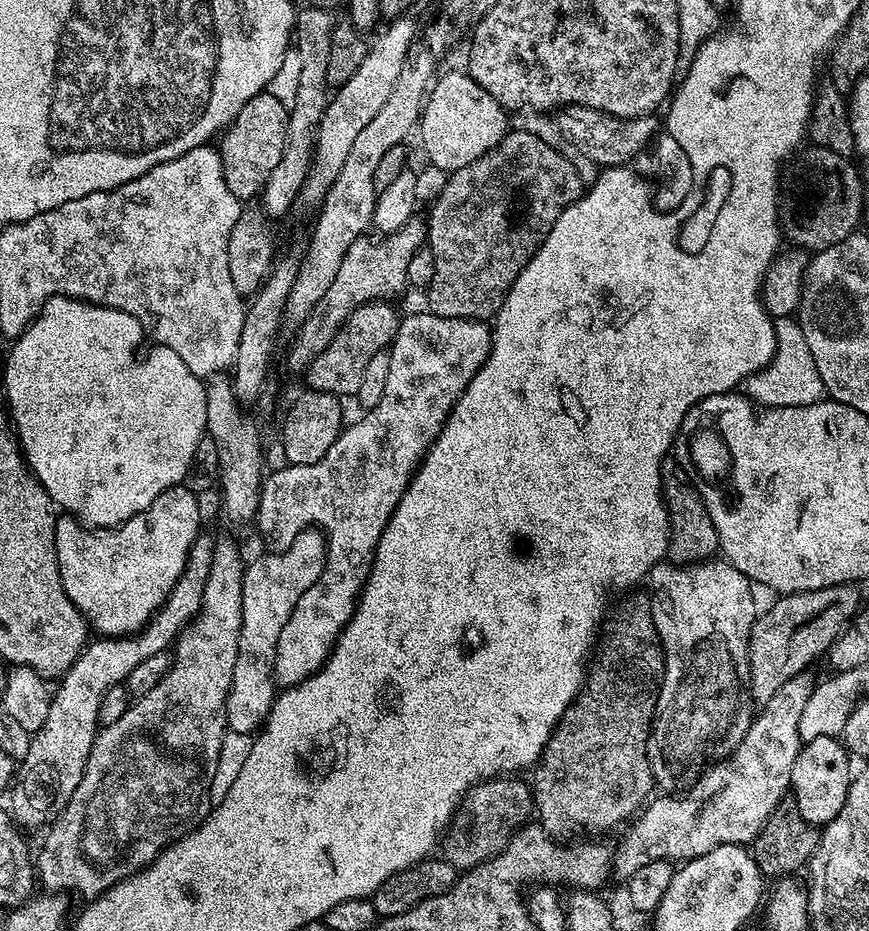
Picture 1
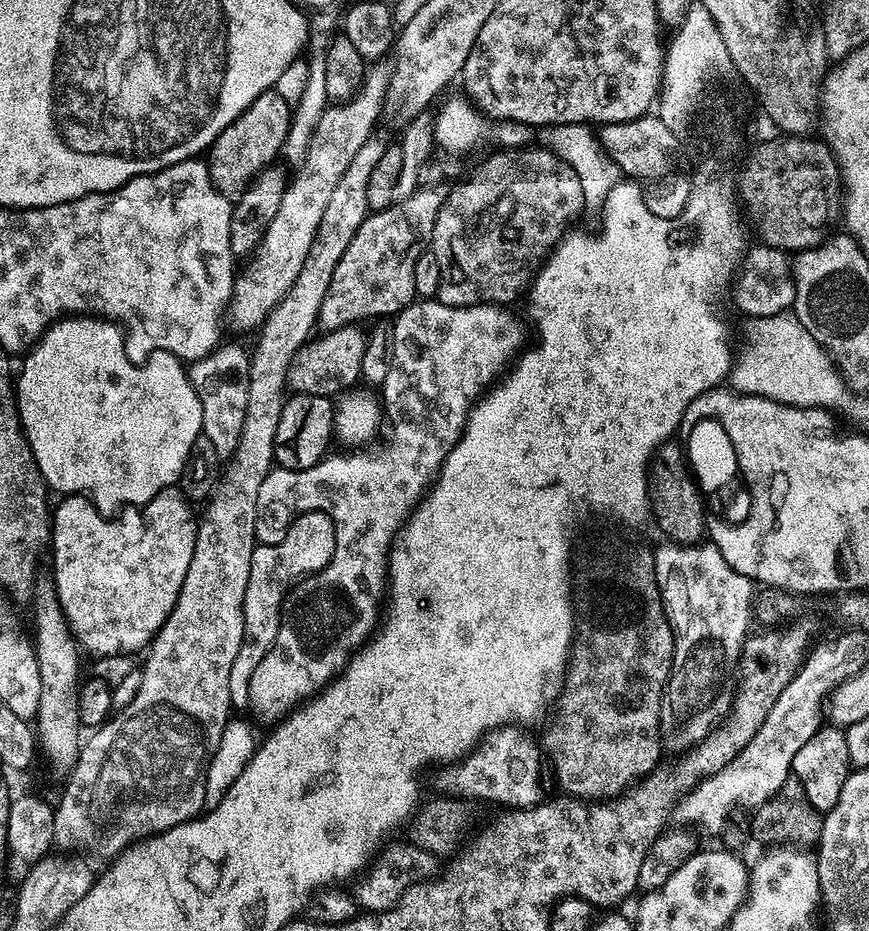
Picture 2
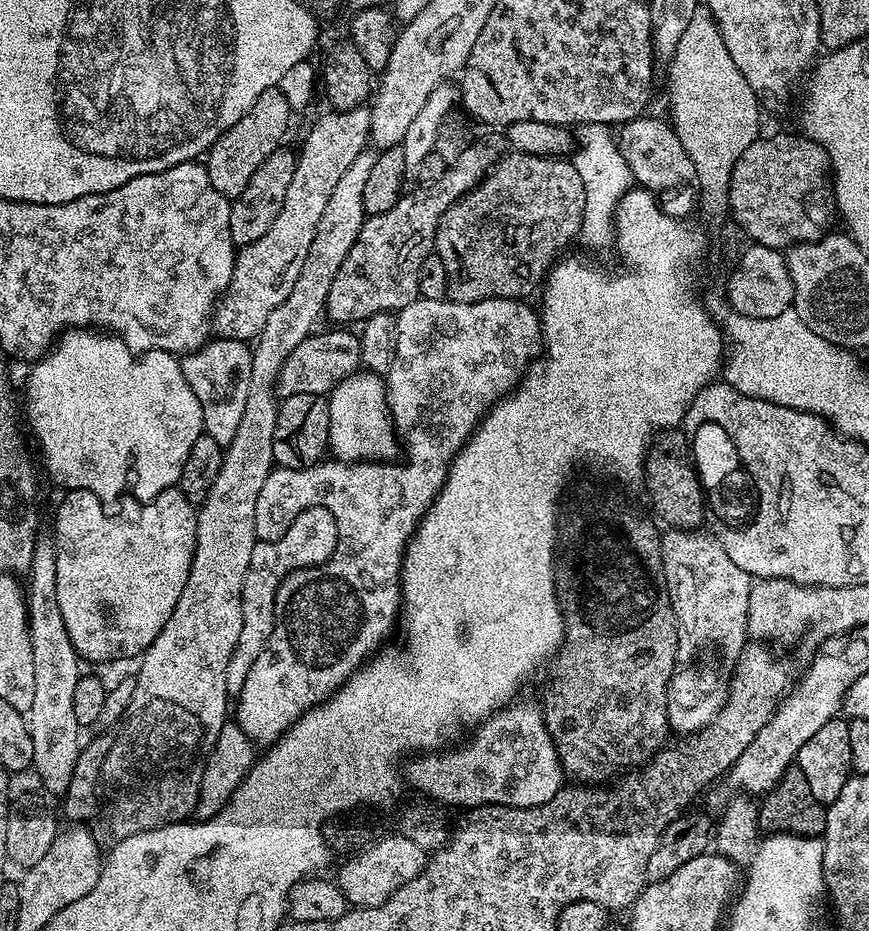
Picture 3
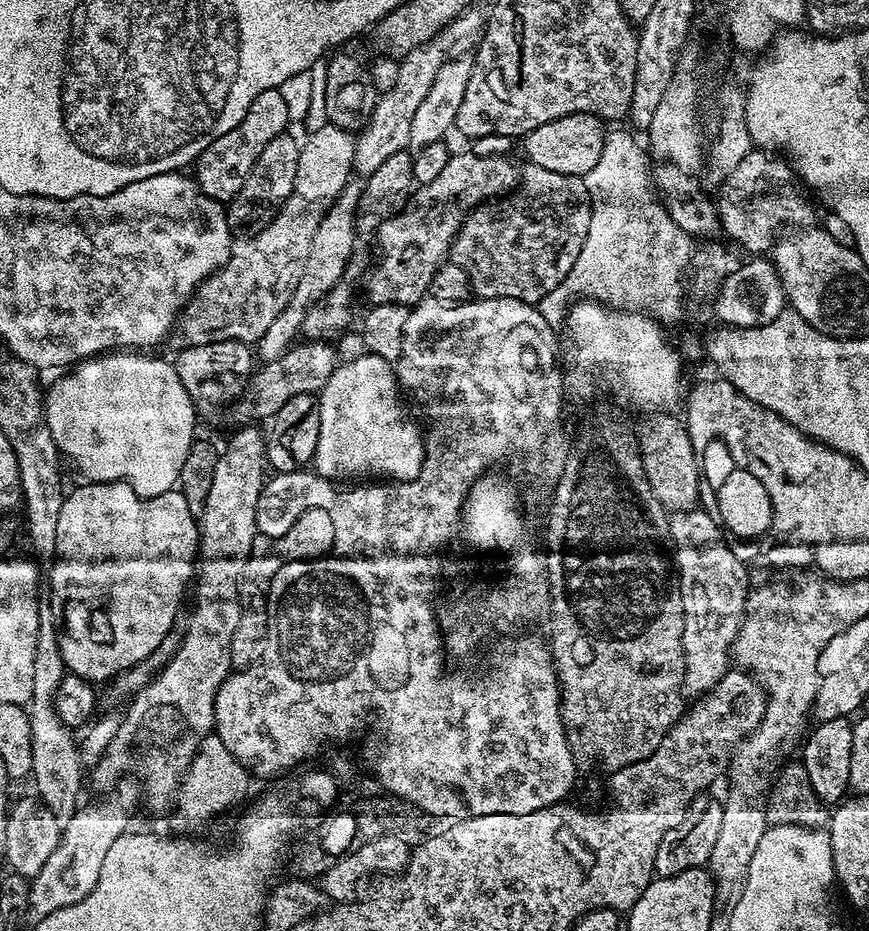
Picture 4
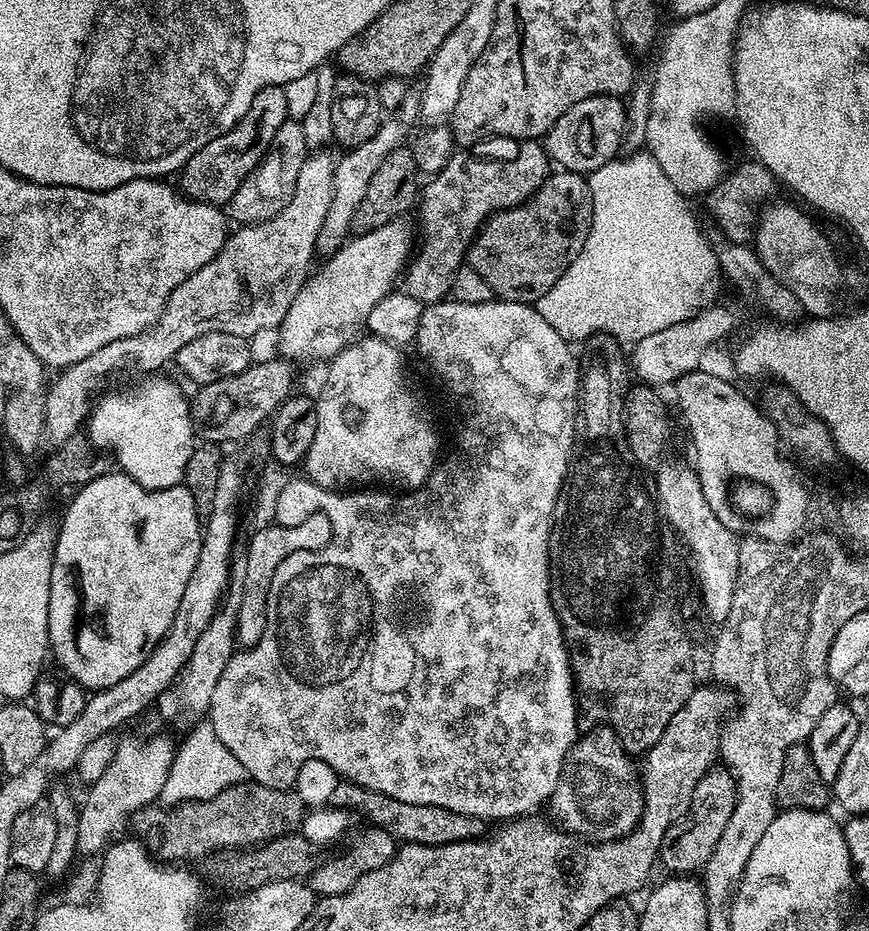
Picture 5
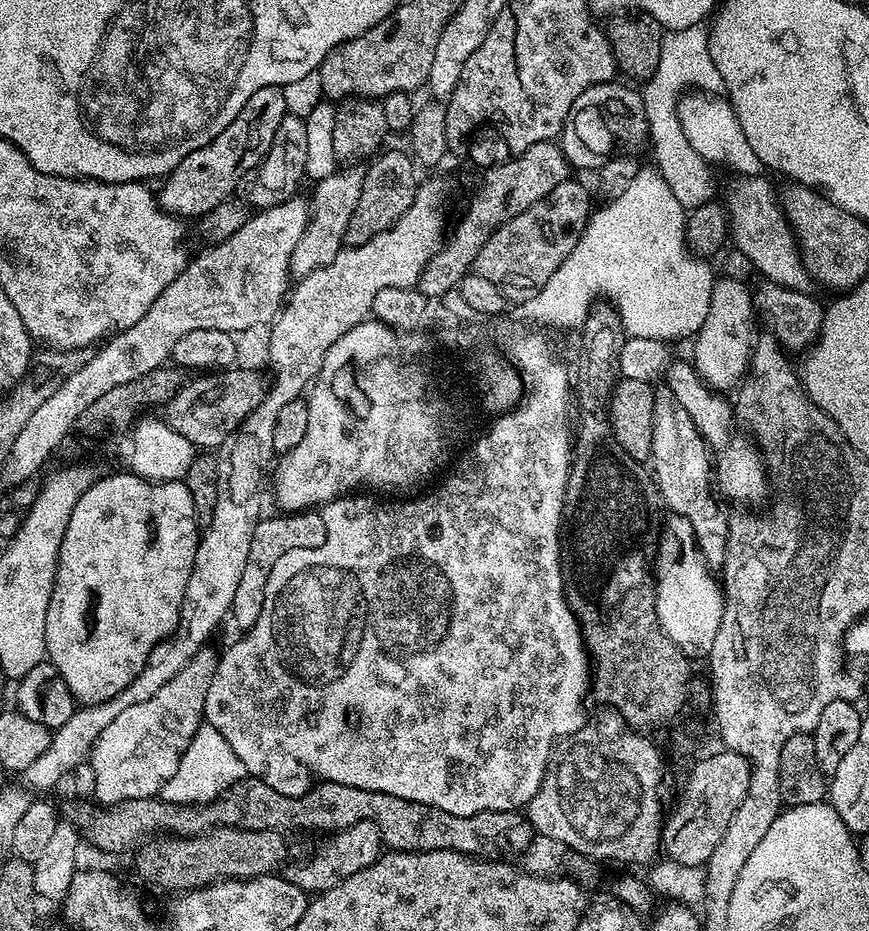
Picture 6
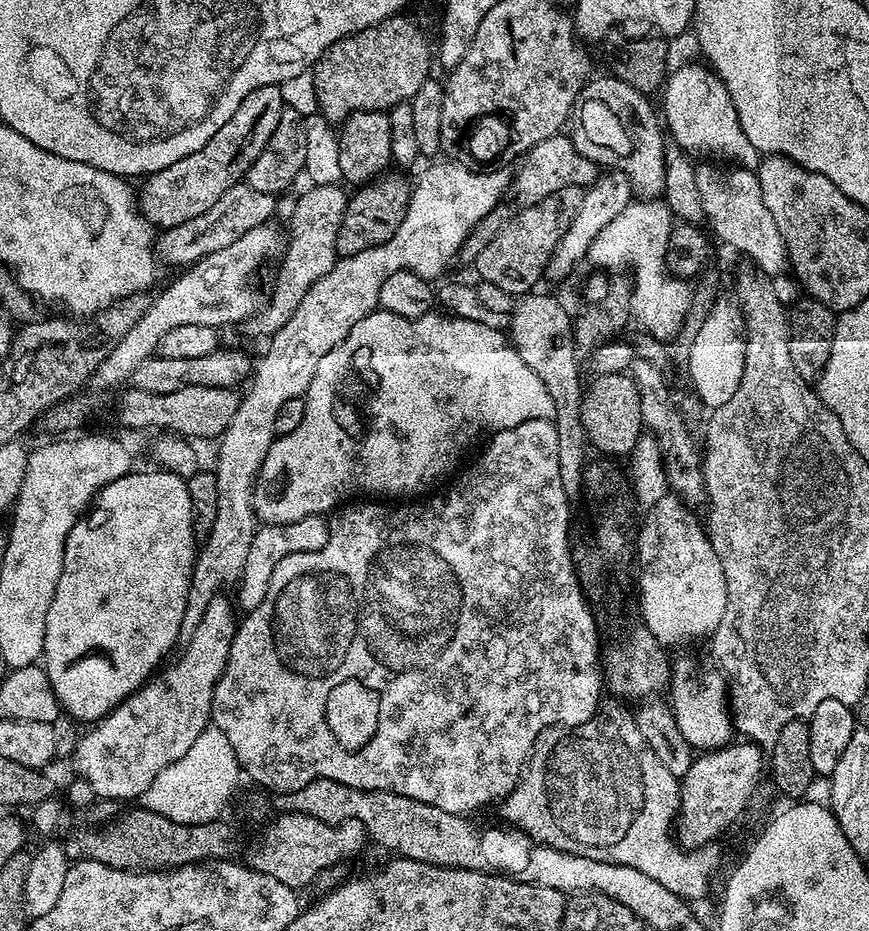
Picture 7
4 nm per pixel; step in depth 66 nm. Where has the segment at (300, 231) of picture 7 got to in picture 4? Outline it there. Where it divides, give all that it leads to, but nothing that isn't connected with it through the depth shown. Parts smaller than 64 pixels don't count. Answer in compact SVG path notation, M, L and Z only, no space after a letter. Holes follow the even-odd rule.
M479 6L465 8L463 16L454 18L443 30L429 38L425 44L420 44L414 50L404 53L399 61L400 73L397 82L390 90L379 93L374 106L374 114L370 114L368 123L356 136L352 167L357 173L361 172L361 177L367 178L370 174L374 174L374 170L378 170L378 166L382 166L382 162L386 162L386 158L408 148L410 126L414 114L418 111L422 98L426 98L426 93L430 91L430 85L434 82L434 74L438 74L438 70L447 60L471 53L483 35L485 23L485 9L483 12Z

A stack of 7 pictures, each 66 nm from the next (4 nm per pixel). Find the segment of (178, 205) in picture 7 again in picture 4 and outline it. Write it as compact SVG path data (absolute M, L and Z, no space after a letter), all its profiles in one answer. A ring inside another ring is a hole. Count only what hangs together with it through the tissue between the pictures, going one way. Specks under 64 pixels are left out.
M280 89L262 90L262 94L250 102L246 118L242 118L234 130L222 134L222 138L210 142L210 146L206 146L206 150L202 150L202 154L196 157L194 179L202 194L221 202L234 199L238 190L242 190L242 182L246 182L246 174L250 174L254 162L258 162L258 154L266 150L266 142L270 142L270 138L285 135L287 128L284 127L289 127L289 124L286 101L282 98Z

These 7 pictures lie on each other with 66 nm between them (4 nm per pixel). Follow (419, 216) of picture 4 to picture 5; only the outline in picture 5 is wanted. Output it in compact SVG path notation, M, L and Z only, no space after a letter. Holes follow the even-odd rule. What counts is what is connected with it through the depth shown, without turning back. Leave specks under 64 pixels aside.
M524 142L519 145L513 160L479 160L476 156L468 156L467 151L457 151L441 172L435 173L428 185L423 185L418 196L418 209L424 219L424 241L419 241L414 255L409 259L402 273L402 291L418 298L425 305L439 304L449 295L452 287L452 276L465 263L468 247L476 239L480 225L503 208L513 208L530 199L543 186L550 175L548 153L543 143Z

